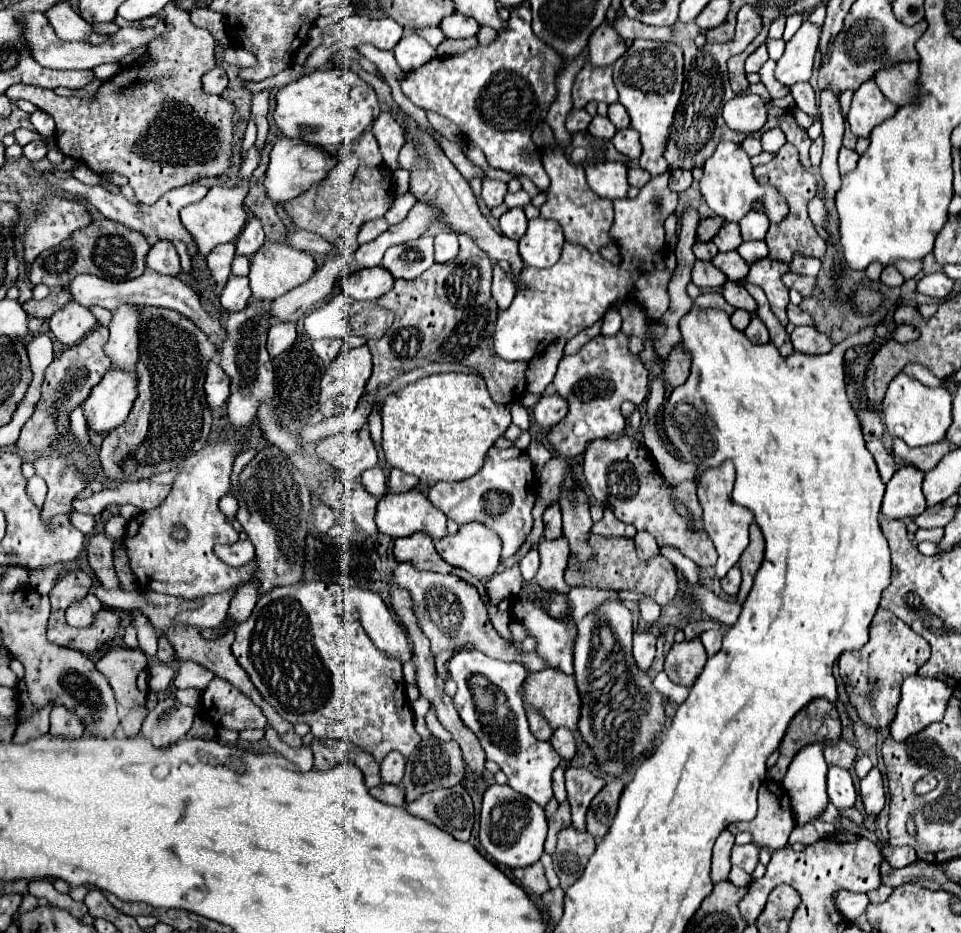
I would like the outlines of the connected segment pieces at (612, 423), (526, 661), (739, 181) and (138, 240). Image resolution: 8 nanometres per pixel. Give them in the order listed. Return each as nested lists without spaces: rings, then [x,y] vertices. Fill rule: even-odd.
[[[617,333],[613,337],[597,335],[575,355],[563,357],[559,361],[553,385],[557,393],[569,403],[569,413],[547,435],[553,451],[561,457],[575,457],[581,455],[591,441],[619,435],[625,429],[625,419],[619,411],[621,403],[643,403],[649,391],[647,383],[647,369],[639,357],[629,353],[629,335],[625,333]],[[581,421],[587,425],[585,433],[575,431],[577,423]]]
[[[401,563],[393,571],[393,579],[395,579],[395,583],[399,583],[401,587],[405,587],[411,593],[417,623],[419,623],[421,631],[429,637],[433,655],[437,655],[443,649],[453,649],[453,647],[473,643],[475,649],[483,651],[485,655],[503,659],[503,661],[517,661],[517,663],[525,665],[529,671],[541,671],[547,667],[547,663],[543,663],[543,657],[535,655],[535,651],[519,655],[513,645],[509,645],[505,639],[499,637],[499,633],[493,629],[493,625],[489,621],[487,607],[483,605],[479,591],[471,583],[459,579],[457,575],[415,571],[415,567],[409,567],[409,563]]]
[[[721,141],[715,149],[715,153],[705,161],[703,165],[703,177],[701,177],[701,195],[705,197],[709,209],[723,217],[725,221],[739,221],[747,211],[753,209],[755,201],[761,201],[765,209],[769,211],[769,221],[777,223],[787,215],[787,203],[783,195],[775,191],[775,187],[759,185],[753,177],[753,167],[749,163],[749,155],[743,151],[741,145],[731,141]]]
[[[111,219],[93,221],[85,229],[75,231],[69,239],[59,243],[59,247],[43,251],[31,265],[29,281],[33,285],[45,283],[47,287],[63,287],[79,273],[105,277],[111,281],[129,281],[143,275],[147,251],[149,243],[139,231],[133,231]]]

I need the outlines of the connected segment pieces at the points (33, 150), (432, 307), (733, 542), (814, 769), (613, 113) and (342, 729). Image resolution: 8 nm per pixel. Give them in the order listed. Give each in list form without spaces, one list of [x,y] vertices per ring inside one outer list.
[[[29,143],[23,147],[23,155],[29,161],[41,161],[47,155],[47,147],[45,147],[45,143]]]
[[[459,235],[459,245],[459,255],[453,261],[435,263],[413,281],[397,279],[395,287],[377,299],[381,307],[395,313],[395,323],[379,341],[367,343],[373,355],[373,373],[365,393],[375,393],[395,377],[429,363],[463,363],[483,375],[495,403],[513,403],[525,395],[527,365],[507,363],[491,347],[499,313],[491,295],[493,263],[467,235]]]
[[[725,461],[717,469],[707,469],[699,477],[699,483],[697,483],[697,497],[699,497],[699,503],[703,507],[705,531],[713,539],[715,549],[719,553],[719,559],[715,565],[719,577],[725,577],[727,571],[739,561],[741,553],[745,551],[745,547],[749,543],[749,525],[753,523],[753,513],[747,507],[733,503],[733,499],[731,499],[733,483],[735,483],[735,467],[731,461]]]
[[[811,743],[803,747],[791,761],[783,787],[791,797],[793,817],[797,825],[813,821],[825,811],[829,797],[825,791],[827,761],[823,759],[823,745]]]
[[[617,101],[613,105],[609,105],[609,113],[607,117],[611,119],[611,123],[617,127],[617,129],[627,129],[629,127],[629,115],[627,115],[627,109]]]
[[[301,581],[293,587],[275,587],[273,591],[265,593],[259,597],[259,605],[253,609],[251,617],[247,619],[247,623],[241,623],[235,627],[235,641],[231,645],[231,651],[237,659],[237,663],[247,671],[247,675],[251,677],[251,683],[255,685],[255,689],[261,693],[261,697],[283,717],[287,719],[289,723],[297,725],[297,723],[307,723],[313,731],[315,737],[331,737],[331,739],[347,739],[355,745],[359,745],[361,749],[369,751],[377,761],[383,761],[385,755],[389,751],[399,751],[403,753],[405,757],[415,749],[415,745],[419,745],[421,737],[417,735],[415,727],[413,727],[413,709],[409,707],[407,699],[405,699],[405,691],[403,691],[403,667],[399,665],[399,661],[391,661],[387,659],[375,645],[373,641],[369,639],[369,635],[363,631],[363,625],[359,623],[359,617],[355,615],[355,609],[351,609],[347,603],[345,603],[345,593],[343,589],[337,585],[337,583],[323,583],[323,581],[313,581],[313,583],[307,583],[307,581]]]

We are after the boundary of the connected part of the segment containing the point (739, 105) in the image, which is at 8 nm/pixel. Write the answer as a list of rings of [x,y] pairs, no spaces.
[[[735,95],[723,107],[723,119],[733,131],[753,133],[753,131],[759,131],[765,125],[769,107],[793,109],[795,107],[795,99],[791,99],[791,95],[787,95],[783,99],[765,101],[759,95]]]

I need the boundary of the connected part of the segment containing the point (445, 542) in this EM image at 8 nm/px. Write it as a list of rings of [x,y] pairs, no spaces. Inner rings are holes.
[[[465,523],[455,535],[439,539],[435,549],[453,567],[461,567],[477,579],[487,579],[497,571],[501,539],[483,523]]]

